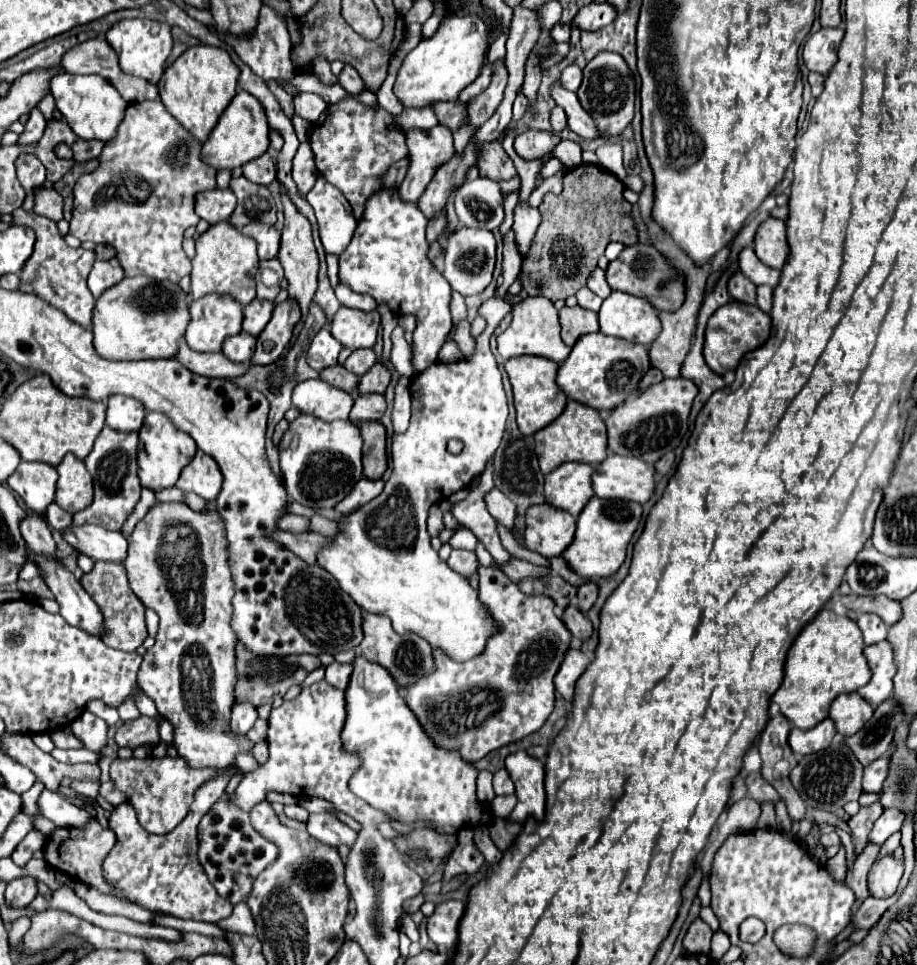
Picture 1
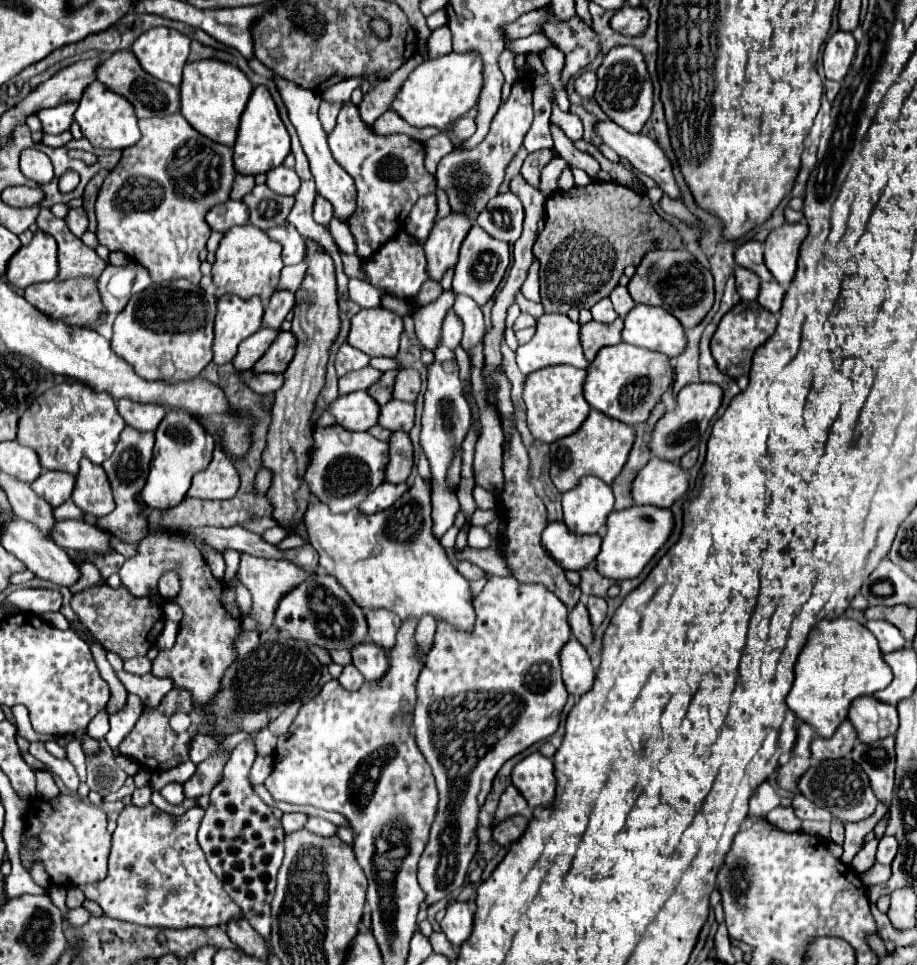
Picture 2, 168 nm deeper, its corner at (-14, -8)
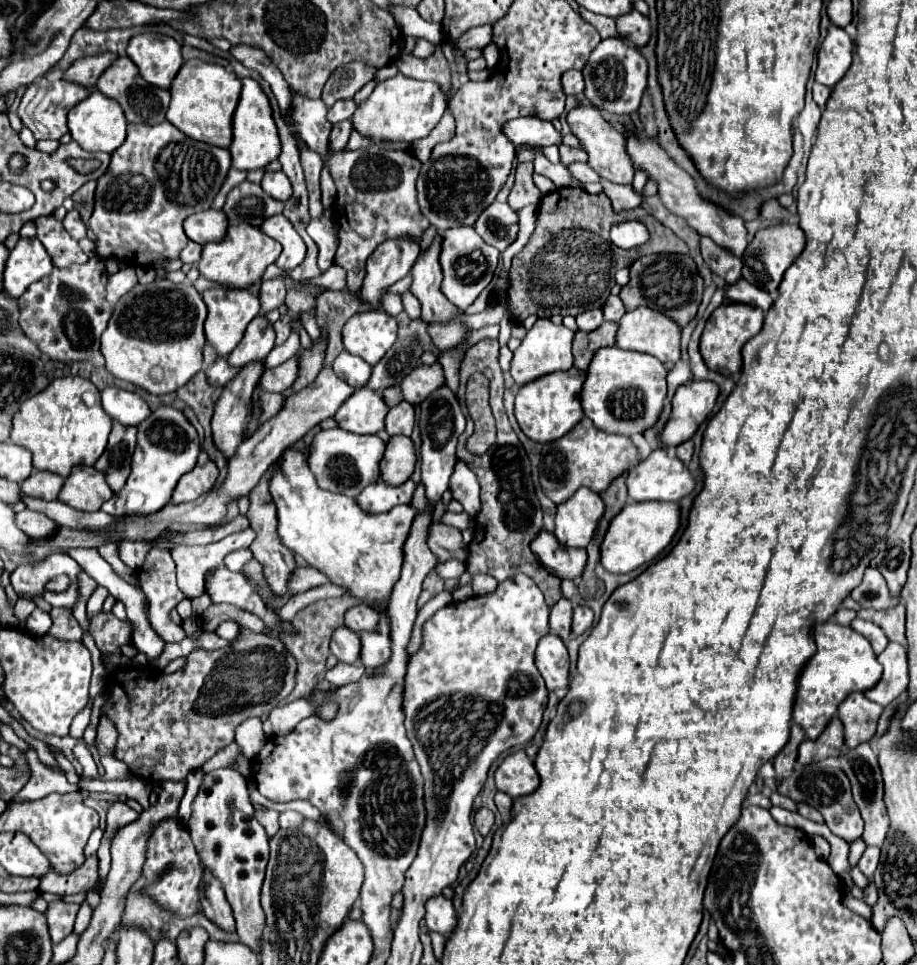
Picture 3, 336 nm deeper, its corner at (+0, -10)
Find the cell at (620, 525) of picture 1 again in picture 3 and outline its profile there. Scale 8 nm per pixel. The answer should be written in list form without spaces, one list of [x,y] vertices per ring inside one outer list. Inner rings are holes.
[[[630,503],[612,519],[600,547],[600,563],[614,573],[630,573],[654,561],[674,539],[680,527],[680,503]]]

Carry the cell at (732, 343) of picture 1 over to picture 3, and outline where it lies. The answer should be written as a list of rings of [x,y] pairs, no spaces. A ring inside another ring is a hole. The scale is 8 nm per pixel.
[[[742,303],[720,305],[706,321],[706,327],[704,327],[704,333],[700,339],[700,353],[706,361],[706,365],[712,371],[718,371],[726,377],[740,373],[742,345],[762,329],[762,323],[764,323],[764,311],[758,307],[750,307],[750,305],[742,305]]]

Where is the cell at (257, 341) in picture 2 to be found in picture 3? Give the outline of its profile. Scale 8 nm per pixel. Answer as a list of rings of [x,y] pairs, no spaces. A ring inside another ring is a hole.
[[[258,315],[246,329],[246,335],[238,343],[238,347],[228,355],[228,363],[232,367],[244,367],[254,361],[264,361],[266,355],[272,351],[276,341],[274,327],[262,315]]]

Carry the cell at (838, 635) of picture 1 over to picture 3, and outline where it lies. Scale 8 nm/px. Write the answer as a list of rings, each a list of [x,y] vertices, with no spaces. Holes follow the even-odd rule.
[[[826,621],[816,625],[814,629],[814,641],[816,641],[816,655],[806,663],[806,667],[800,673],[798,679],[798,693],[796,693],[796,703],[794,703],[794,723],[798,723],[808,739],[816,739],[824,727],[828,725],[828,721],[834,717],[838,705],[852,693],[852,691],[868,691],[872,689],[880,677],[882,677],[882,665],[876,661],[876,653],[872,651],[872,645],[860,635],[856,633],[852,627],[844,627],[836,621]]]

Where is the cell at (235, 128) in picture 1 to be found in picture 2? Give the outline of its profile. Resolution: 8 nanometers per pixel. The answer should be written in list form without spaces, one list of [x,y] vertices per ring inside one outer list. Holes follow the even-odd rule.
[[[264,85],[254,87],[248,105],[242,113],[240,127],[238,127],[238,139],[234,143],[234,169],[240,175],[258,175],[266,173],[272,167],[282,165],[284,157],[290,153],[290,135],[278,115],[276,103],[272,101],[272,95]]]

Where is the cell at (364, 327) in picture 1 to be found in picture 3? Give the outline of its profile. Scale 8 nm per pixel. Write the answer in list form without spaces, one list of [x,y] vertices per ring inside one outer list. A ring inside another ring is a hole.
[[[360,311],[344,327],[344,345],[348,353],[376,365],[396,341],[396,317],[386,311]]]

